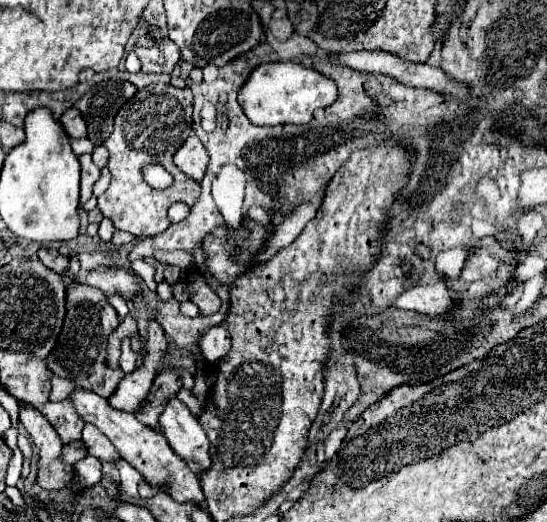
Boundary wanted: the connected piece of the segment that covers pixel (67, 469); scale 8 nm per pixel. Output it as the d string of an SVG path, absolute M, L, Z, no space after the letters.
M20 404L20 422L32 436L34 444L40 450L40 460L38 460L38 476L36 484L42 490L48 492L60 492L68 490L70 494L82 494L86 488L76 486L76 470L72 464L64 462L62 458L62 442L58 440L58 434L50 424L46 424L46 418L34 408L28 408L28 404Z

